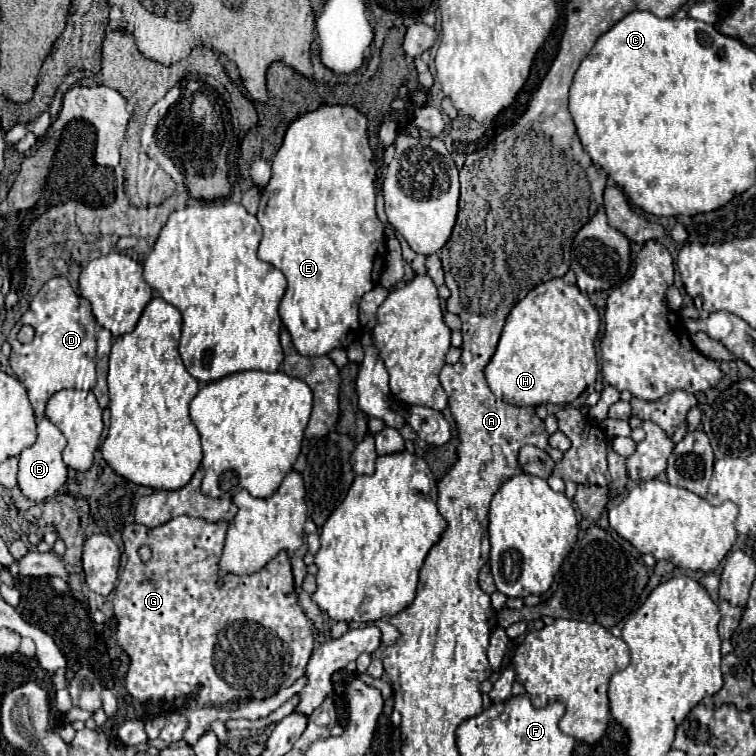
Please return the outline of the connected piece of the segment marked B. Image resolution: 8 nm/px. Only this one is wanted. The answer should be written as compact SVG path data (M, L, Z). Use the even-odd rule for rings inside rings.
M43 419L43 421L37 423L37 441L35 441L35 445L31 445L29 449L25 449L19 455L17 481L19 481L21 493L27 499L31 499L35 503L41 503L41 501L53 497L63 487L63 483L67 479L67 465L61 459L61 453L63 453L65 445L67 445L67 439L63 437L63 433L49 419Z

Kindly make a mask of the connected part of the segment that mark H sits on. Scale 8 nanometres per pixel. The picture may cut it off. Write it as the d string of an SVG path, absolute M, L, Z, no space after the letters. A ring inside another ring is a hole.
M551 279L527 293L511 313L507 315L499 345L489 365L485 367L485 377L491 391L507 403L515 405L545 405L545 403L573 403L581 393L592 388L595 391L597 378L597 351L595 341L601 321L589 297L579 291L577 285L567 285L563 279Z

